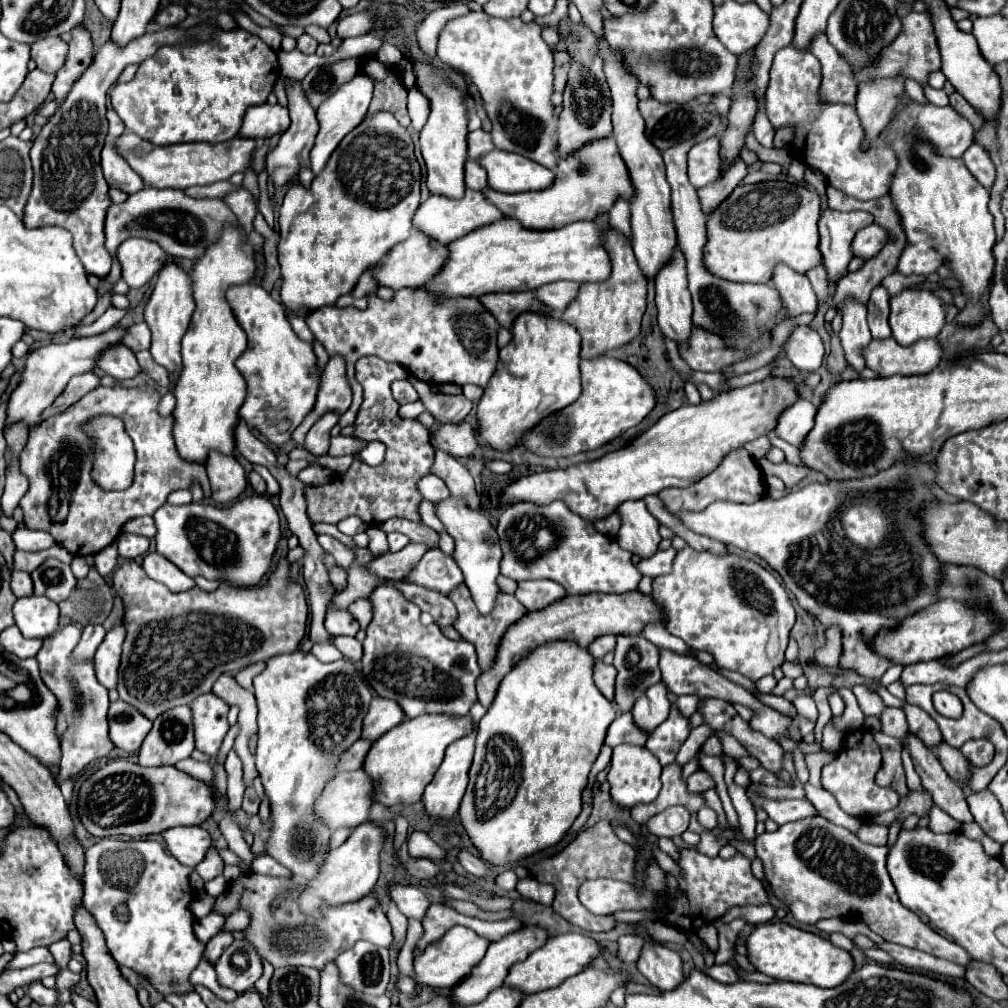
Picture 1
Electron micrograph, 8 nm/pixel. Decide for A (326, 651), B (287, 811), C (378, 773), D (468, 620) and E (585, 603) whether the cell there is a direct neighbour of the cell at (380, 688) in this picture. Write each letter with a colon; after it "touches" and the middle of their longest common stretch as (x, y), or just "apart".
A: apart
B: touches (365, 679)
C: touches (437, 714)
D: touches (475, 652)
E: touches (475, 686)

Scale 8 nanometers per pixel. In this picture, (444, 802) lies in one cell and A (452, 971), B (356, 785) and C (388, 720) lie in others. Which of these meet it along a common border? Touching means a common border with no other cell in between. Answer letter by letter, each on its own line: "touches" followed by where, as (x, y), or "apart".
A: apart
B: apart
C: apart

